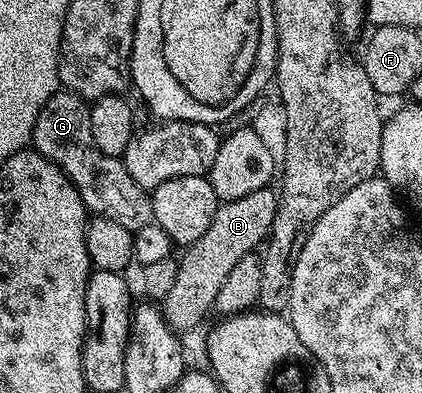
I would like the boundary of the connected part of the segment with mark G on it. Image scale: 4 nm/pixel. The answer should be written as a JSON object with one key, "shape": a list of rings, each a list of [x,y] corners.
{"shape":[[[58,89],[49,97],[35,120],[32,149],[39,151],[44,158],[50,158],[72,180],[79,196],[85,201],[86,211],[107,220],[115,220],[115,224],[123,224],[123,228],[136,232],[153,221],[150,191],[131,180],[131,172],[127,172],[121,158],[112,158],[99,152],[91,136],[89,107],[90,103],[72,90]]]}

